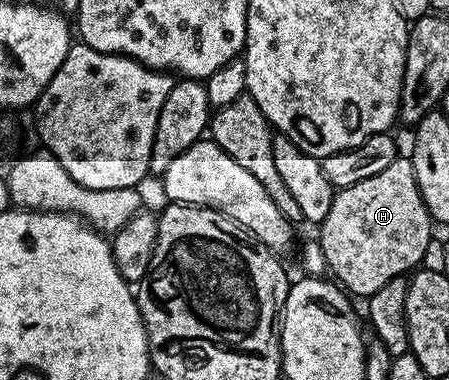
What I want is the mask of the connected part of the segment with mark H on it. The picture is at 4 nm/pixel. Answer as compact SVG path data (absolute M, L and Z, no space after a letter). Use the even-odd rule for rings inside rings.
M400 156L393 164L389 164L389 168L385 168L385 172L369 176L369 180L361 180L361 184L353 184L336 193L333 204L329 207L329 216L318 223L317 241L324 253L327 270L331 274L335 273L334 281L348 295L360 294L360 299L366 300L373 292L377 292L377 288L389 284L389 280L404 277L422 263L419 261L426 256L427 249L431 246L431 229L433 223L425 208L425 200L421 200L411 159Z

